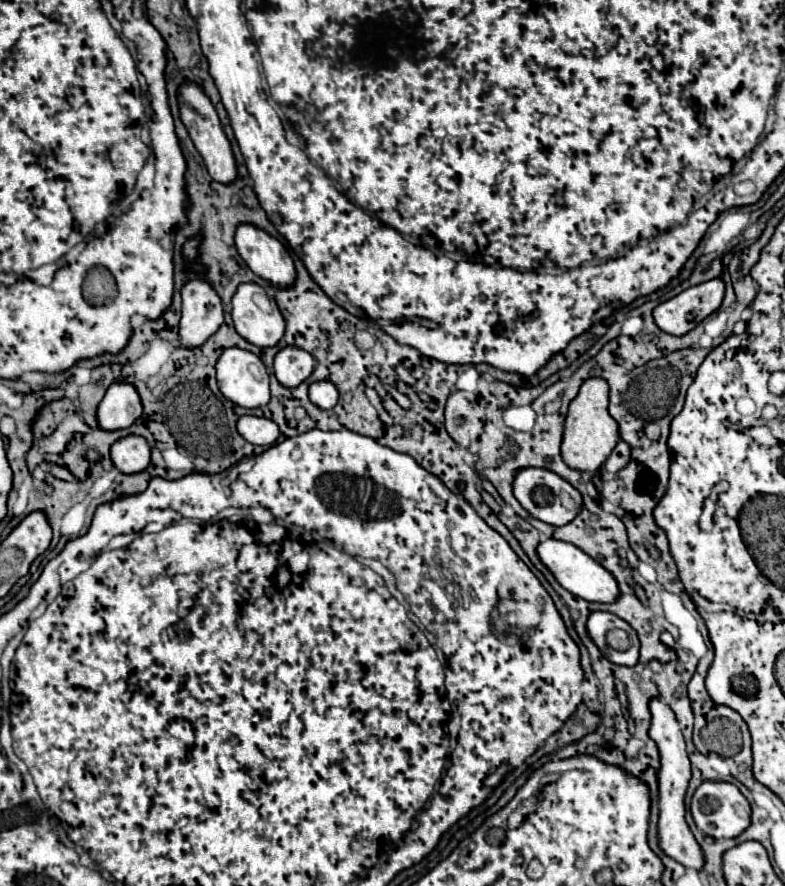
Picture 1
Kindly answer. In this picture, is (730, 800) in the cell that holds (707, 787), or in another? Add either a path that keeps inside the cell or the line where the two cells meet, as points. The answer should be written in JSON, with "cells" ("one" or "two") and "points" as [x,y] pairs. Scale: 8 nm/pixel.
{"cells":"one","points":[[721,794]]}

